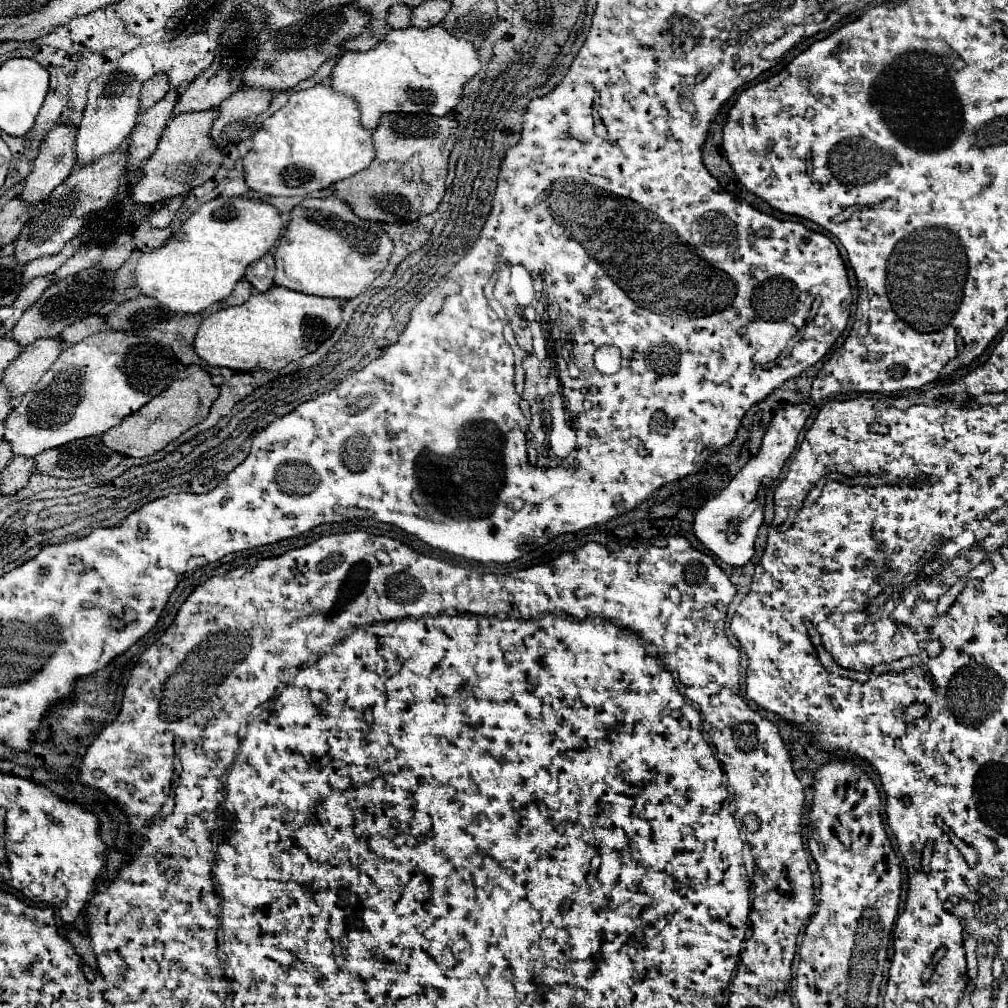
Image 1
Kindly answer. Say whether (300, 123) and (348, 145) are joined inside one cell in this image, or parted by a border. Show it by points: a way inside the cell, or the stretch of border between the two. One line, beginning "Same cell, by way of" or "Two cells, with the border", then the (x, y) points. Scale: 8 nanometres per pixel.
Same cell, by way of (323, 138)

